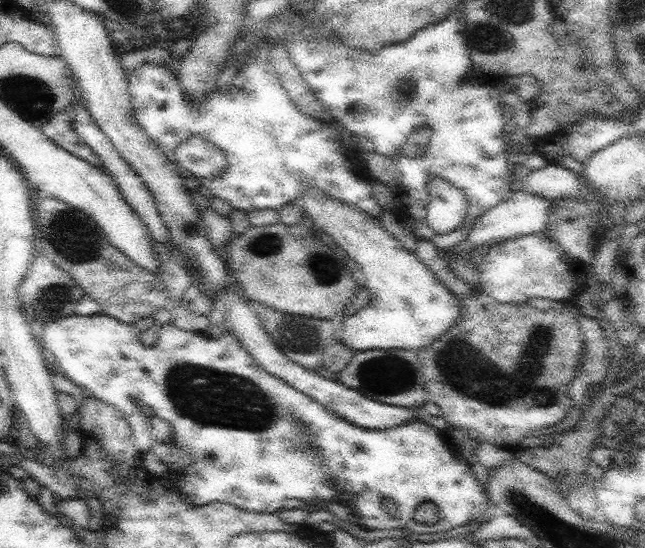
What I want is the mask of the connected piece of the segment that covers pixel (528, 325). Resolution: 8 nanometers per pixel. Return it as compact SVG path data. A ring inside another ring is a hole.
M481 289L480 296L460 298L460 302L462 302L462 320L454 328L444 332L442 338L438 338L430 347L426 347L426 350L417 351L427 391L430 398L442 409L442 417L445 418L450 429L462 429L476 441L490 442L497 447L518 453L522 450L518 445L522 438L533 431L551 428L561 423L568 414L568 410L574 406L572 397L569 395L569 386L578 372L578 366L582 364L584 352L586 352L585 339L582 337L582 325L578 323L578 316L583 316L581 309L576 308L572 312L562 312L553 309L546 311L544 308L536 308L528 304L500 304Z

